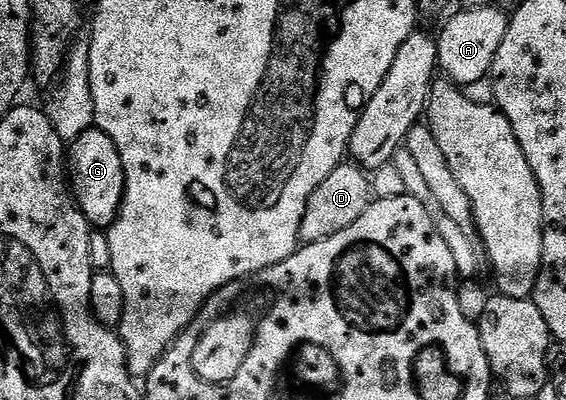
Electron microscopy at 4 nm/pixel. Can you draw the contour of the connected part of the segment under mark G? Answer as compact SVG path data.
M98 129L86 131L70 144L69 183L80 211L92 228L106 229L118 219L119 207L123 204L123 190L127 186L117 145L113 145L113 141L105 132Z

